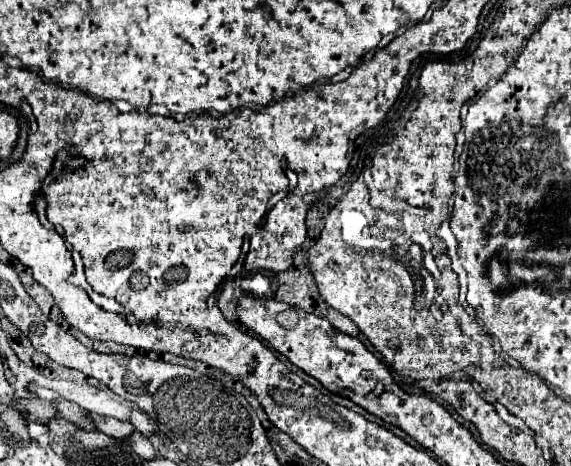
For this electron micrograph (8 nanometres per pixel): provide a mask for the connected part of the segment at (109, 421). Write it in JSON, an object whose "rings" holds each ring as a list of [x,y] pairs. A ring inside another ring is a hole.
{"rings":[[[106,416],[96,418],[94,426],[96,426],[98,432],[104,432],[104,434],[108,434],[112,438],[118,438],[118,440],[124,440],[134,432],[134,426],[130,422],[116,420],[116,418],[106,418]]]}

